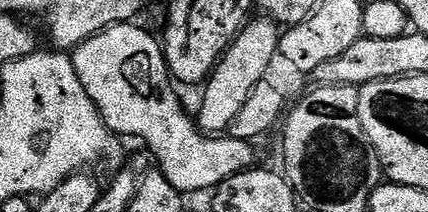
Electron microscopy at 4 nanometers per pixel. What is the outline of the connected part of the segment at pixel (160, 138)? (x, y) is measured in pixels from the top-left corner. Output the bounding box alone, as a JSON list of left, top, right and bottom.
[71,23,257,195]

